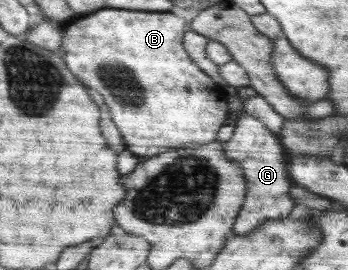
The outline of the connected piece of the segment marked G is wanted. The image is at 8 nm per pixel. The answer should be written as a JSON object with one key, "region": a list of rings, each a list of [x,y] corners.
{"region":[[[244,114],[235,123],[234,133],[230,136],[230,140],[224,143],[224,147],[226,156],[242,168],[246,186],[249,187],[245,204],[242,205],[241,212],[234,221],[234,235],[246,236],[257,230],[264,222],[280,220],[288,216],[294,206],[288,194],[292,187],[289,180],[289,156],[282,142],[278,140],[277,134],[268,130],[264,122],[258,118]]]}

